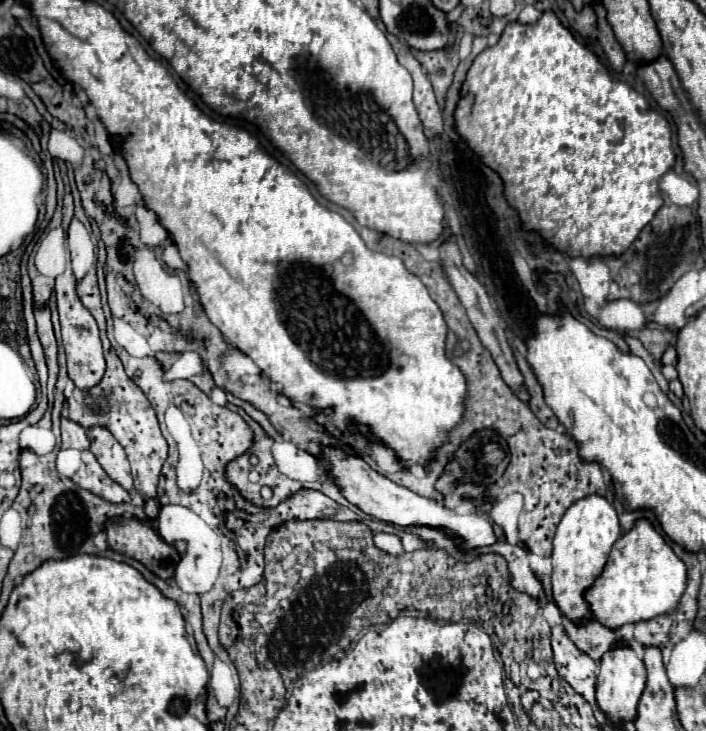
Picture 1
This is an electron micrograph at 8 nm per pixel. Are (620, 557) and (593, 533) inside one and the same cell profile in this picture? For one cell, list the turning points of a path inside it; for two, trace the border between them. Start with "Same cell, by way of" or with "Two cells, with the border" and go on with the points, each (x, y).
Two cells, with the border (593, 617), (591, 606), (585, 599), (585, 593), (602, 575), (611, 549), (615, 541), (621, 537), (622, 532)

